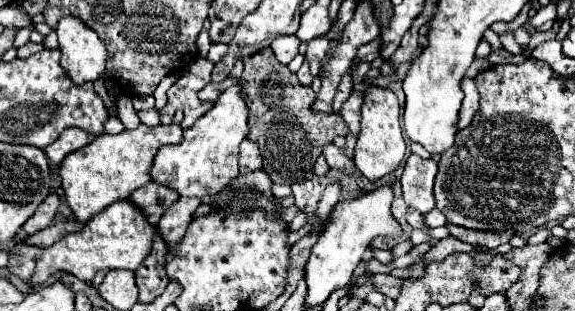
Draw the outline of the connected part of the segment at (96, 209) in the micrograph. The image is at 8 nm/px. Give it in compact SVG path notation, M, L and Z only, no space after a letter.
M179 111L175 113L171 125L157 125L157 127L139 125L133 131L125 129L117 135L99 135L87 147L69 153L59 165L59 177L61 187L65 191L65 201L73 211L73 215L77 217L77 221L87 223L93 215L101 213L111 203L127 199L137 187L149 183L151 181L149 169L159 147L179 143L183 139L183 129L179 125L181 119L183 113Z

